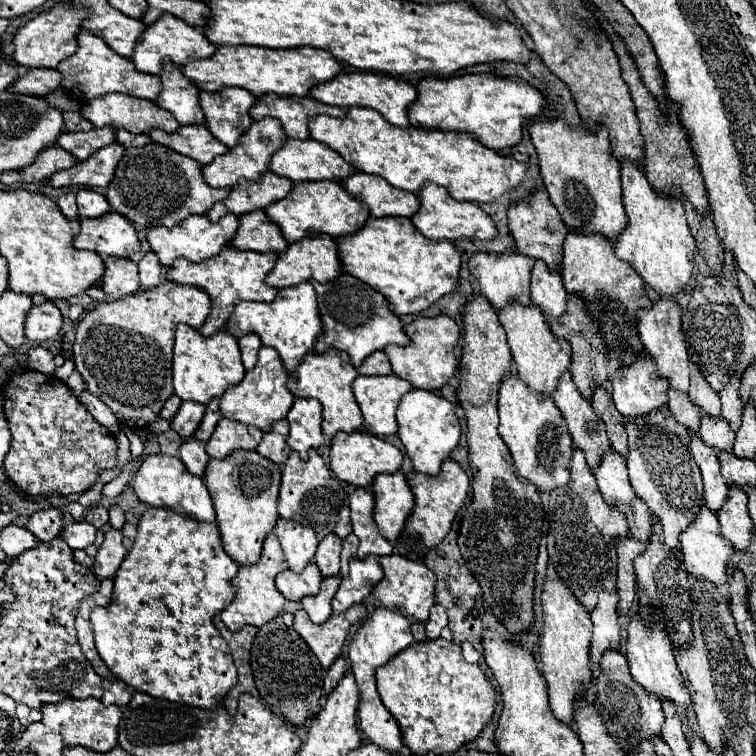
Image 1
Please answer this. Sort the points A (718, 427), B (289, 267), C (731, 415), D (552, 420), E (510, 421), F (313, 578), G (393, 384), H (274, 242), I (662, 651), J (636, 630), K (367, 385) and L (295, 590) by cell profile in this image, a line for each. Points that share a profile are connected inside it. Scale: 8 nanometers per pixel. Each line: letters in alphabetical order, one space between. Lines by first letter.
A
B
C
D E
F L
G K
H
I J

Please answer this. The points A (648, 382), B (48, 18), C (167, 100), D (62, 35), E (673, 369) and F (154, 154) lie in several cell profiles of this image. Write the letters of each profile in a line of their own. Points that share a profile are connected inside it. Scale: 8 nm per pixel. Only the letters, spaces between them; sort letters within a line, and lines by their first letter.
A
B D
C
E
F

